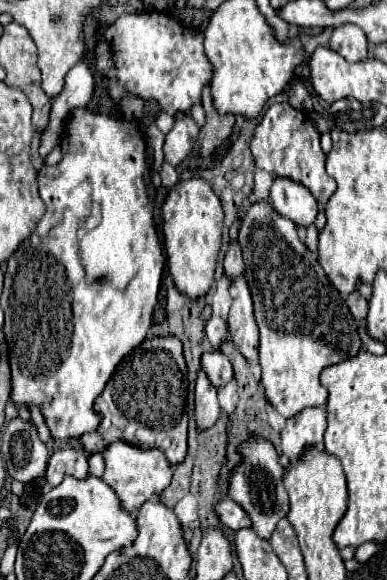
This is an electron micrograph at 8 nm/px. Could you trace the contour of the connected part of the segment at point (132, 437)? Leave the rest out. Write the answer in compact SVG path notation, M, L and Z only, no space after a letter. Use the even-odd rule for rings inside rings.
M176 336L144 340L132 354L128 354L108 380L106 388L94 402L96 414L100 414L100 428L92 434L78 438L88 454L104 452L112 442L122 440L144 450L158 448L174 466L186 458L186 428L188 416L184 412L184 356L182 342ZM128 398L128 408L126 400Z

